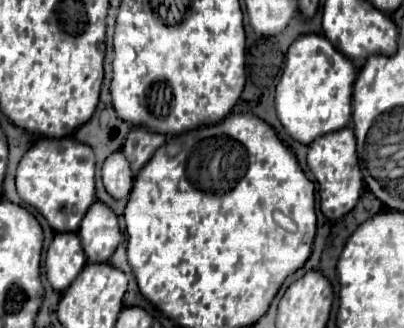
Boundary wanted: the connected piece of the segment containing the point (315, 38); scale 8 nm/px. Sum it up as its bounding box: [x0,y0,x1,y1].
[276,35,356,145]

